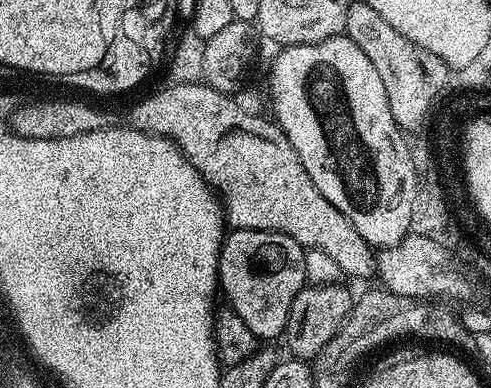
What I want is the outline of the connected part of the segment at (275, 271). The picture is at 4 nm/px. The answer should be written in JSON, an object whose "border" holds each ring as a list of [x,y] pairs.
{"border":[[[230,230],[221,242],[221,256],[217,267],[219,278],[219,291],[226,295],[228,306],[233,308],[239,317],[243,317],[243,325],[251,329],[258,341],[280,340],[285,334],[287,317],[291,313],[291,301],[306,286],[305,278],[305,252],[306,248],[300,246],[288,235],[281,232],[269,231],[241,231]]]}

